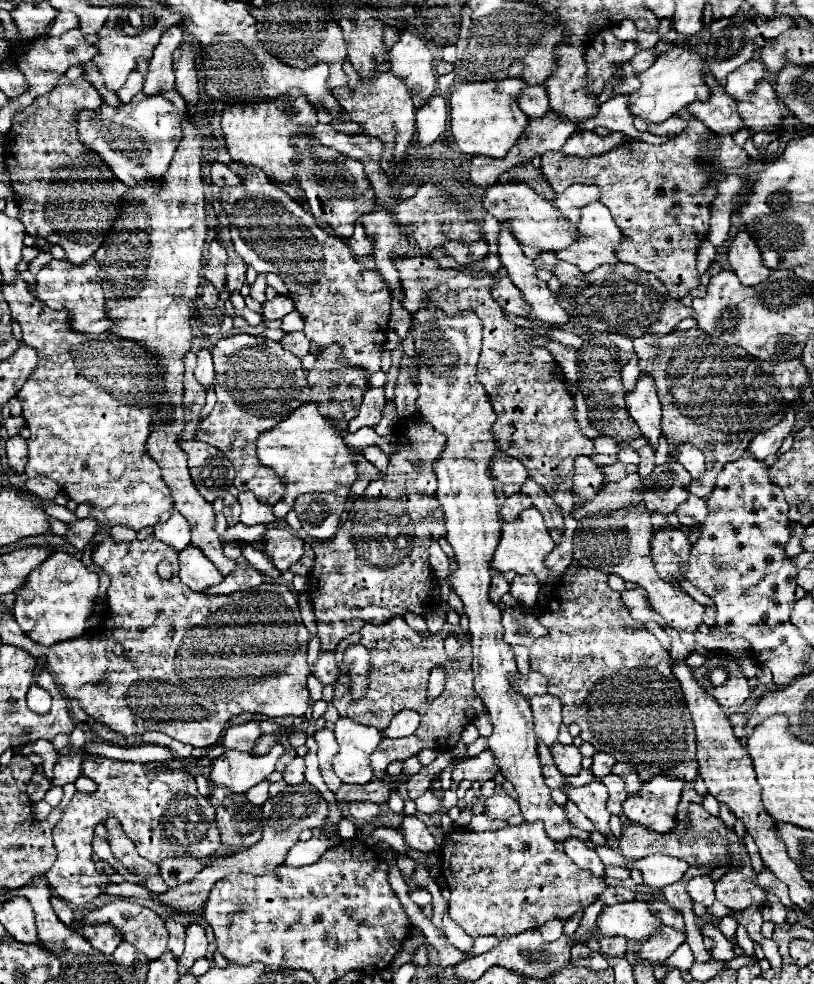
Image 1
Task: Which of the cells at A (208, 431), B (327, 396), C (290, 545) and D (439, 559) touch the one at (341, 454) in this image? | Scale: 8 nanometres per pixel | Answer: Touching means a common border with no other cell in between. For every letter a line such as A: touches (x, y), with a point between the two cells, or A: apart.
A: touches (256, 448)
B: touches (326, 415)
C: apart
D: apart

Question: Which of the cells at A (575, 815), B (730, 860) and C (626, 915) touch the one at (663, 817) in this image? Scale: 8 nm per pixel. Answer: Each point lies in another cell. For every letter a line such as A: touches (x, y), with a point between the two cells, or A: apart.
A: apart
B: touches (649, 829)
C: apart

